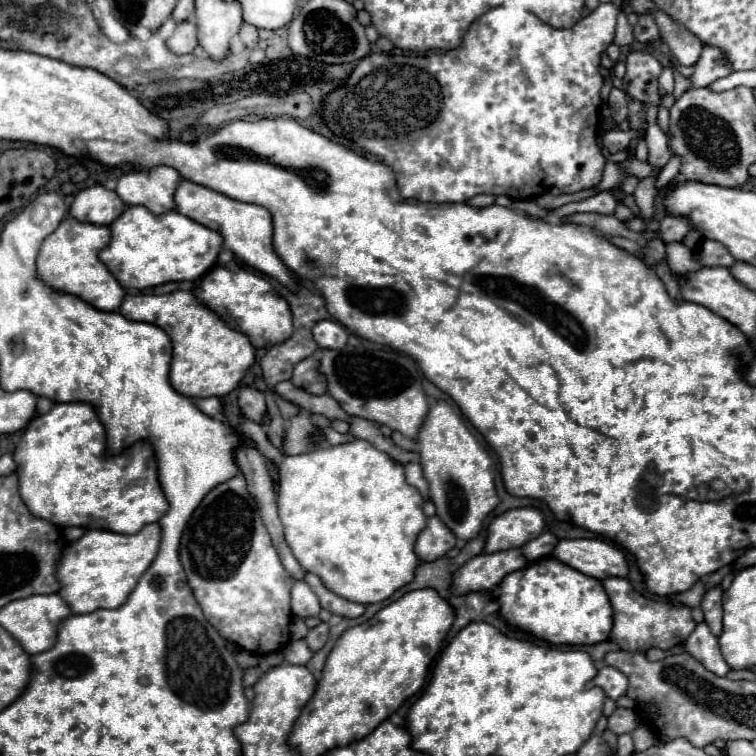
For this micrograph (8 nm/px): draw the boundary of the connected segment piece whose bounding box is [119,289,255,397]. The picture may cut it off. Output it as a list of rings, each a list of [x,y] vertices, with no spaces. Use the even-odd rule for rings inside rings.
[[[177,289],[167,295],[127,295],[119,313],[133,321],[155,323],[169,335],[173,343],[169,381],[185,397],[225,397],[239,387],[243,375],[255,363],[255,349],[249,337],[227,327],[191,291]]]

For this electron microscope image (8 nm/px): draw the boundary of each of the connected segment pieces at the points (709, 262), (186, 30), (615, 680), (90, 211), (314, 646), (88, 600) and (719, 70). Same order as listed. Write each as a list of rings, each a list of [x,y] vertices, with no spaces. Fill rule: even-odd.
[[[701,241],[695,255],[703,267],[731,267],[735,263],[735,259],[719,241]]]
[[[193,21],[179,23],[179,27],[175,29],[175,33],[167,39],[167,45],[177,55],[191,53],[199,45],[197,43],[197,27],[195,27],[195,23]]]
[[[605,665],[605,667],[599,669],[599,673],[597,673],[597,677],[591,681],[591,685],[601,687],[607,697],[619,699],[619,697],[627,691],[627,677],[625,677],[619,669]]]
[[[103,185],[85,187],[77,193],[69,215],[73,219],[95,223],[95,225],[111,225],[123,211],[125,203],[121,203],[119,195]]]
[[[319,623],[317,627],[313,627],[309,631],[309,635],[305,637],[305,641],[307,641],[307,645],[309,645],[311,651],[319,651],[325,645],[327,635],[329,635],[329,625],[327,623]]]
[[[159,523],[145,525],[135,535],[121,535],[103,529],[87,531],[79,541],[71,543],[57,567],[61,583],[59,595],[67,601],[73,613],[91,613],[95,609],[117,609],[135,589],[139,577],[153,563],[161,541]]]
[[[703,45],[699,63],[695,63],[695,73],[691,75],[691,85],[693,87],[707,87],[709,83],[727,77],[731,73],[729,59],[719,51],[719,47]]]

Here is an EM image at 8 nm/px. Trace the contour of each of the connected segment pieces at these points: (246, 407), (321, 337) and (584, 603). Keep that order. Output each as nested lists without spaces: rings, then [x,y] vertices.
[[[243,387],[243,389],[239,391],[237,401],[239,401],[239,407],[241,407],[241,411],[243,411],[245,417],[253,419],[255,423],[261,423],[261,421],[263,421],[265,411],[267,411],[263,393],[259,393],[259,391],[253,389],[253,387]]]
[[[333,319],[319,321],[313,327],[313,339],[321,349],[343,349],[347,343],[347,329]]]
[[[543,557],[539,561],[529,563],[525,569],[507,575],[499,585],[497,601],[501,605],[499,613],[509,625],[529,631],[531,635],[545,639],[553,645],[595,645],[609,639],[613,627],[613,611],[603,589],[603,583],[595,577],[579,573],[577,569],[557,561],[555,557]]]

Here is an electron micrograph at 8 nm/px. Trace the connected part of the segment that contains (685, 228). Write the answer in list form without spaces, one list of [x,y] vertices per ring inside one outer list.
[[[667,215],[661,221],[659,227],[659,235],[665,243],[673,243],[673,241],[683,241],[685,235],[691,231],[691,223],[687,217],[677,217],[677,215]]]

